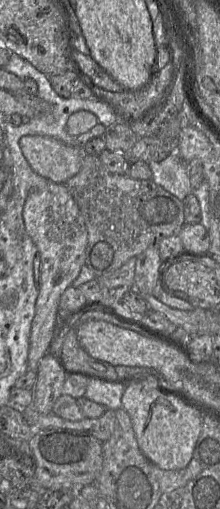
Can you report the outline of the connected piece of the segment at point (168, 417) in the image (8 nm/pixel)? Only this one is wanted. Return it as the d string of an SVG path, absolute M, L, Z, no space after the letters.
M145 382L126 386L122 396L122 408L130 416L139 449L149 461L163 470L180 470L189 464L201 433L202 416L196 409L176 397L164 395Z

